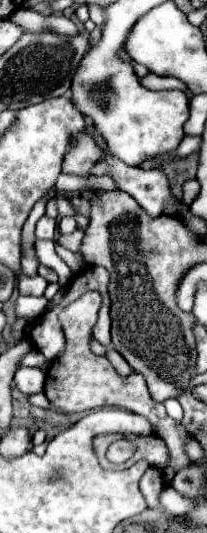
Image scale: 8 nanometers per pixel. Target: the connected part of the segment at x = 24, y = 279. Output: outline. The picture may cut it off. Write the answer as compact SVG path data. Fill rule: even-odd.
M20 272L20 276L16 278L16 286L20 294L28 294L28 296L42 296L46 290L46 280L42 280L42 276L26 276Z

